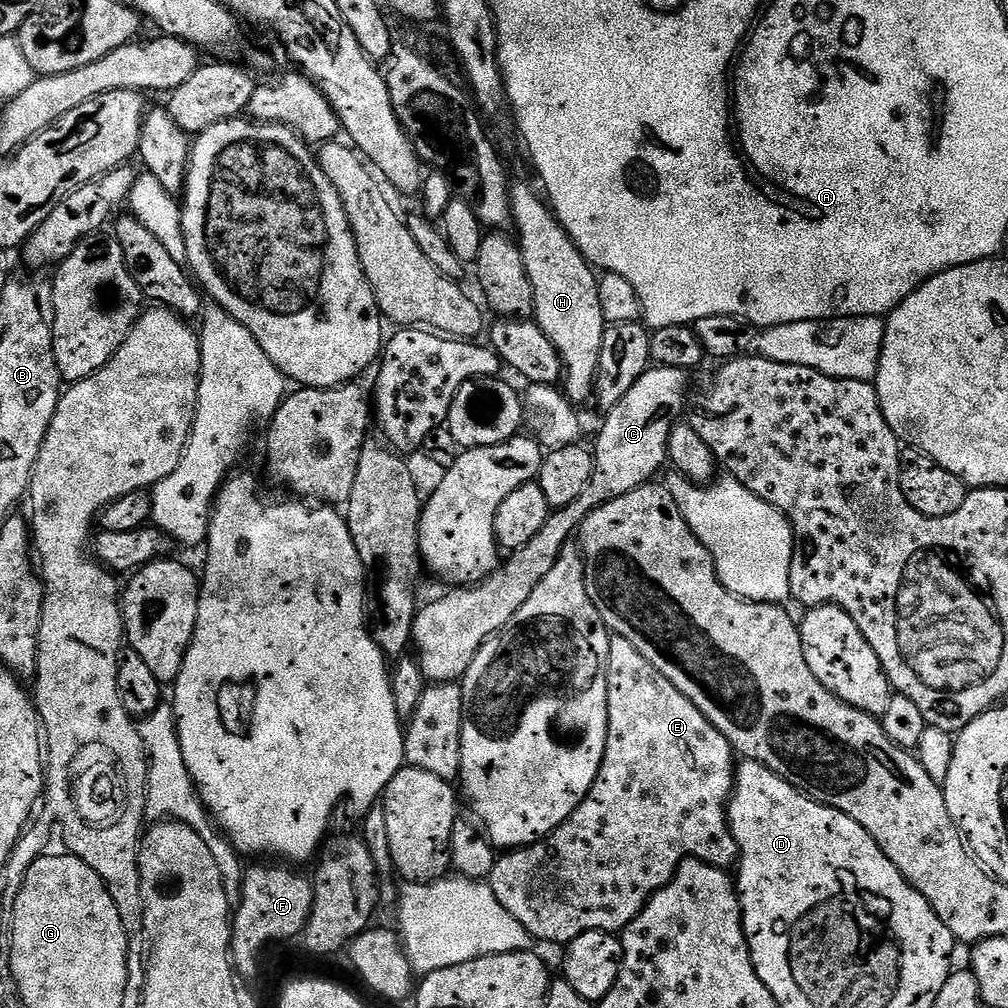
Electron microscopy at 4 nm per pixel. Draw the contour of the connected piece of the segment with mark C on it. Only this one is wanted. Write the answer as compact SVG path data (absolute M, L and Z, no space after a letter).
M649 367L642 378L630 386L626 398L622 398L618 406L607 409L605 416L608 417L596 436L592 477L586 490L582 490L582 494L565 508L555 509L549 514L546 526L542 526L539 534L526 547L511 553L508 561L505 564L503 561L487 579L471 586L453 587L445 596L430 601L417 611L412 638L425 681L432 684L463 681L478 650L494 633L505 628L518 610L522 610L538 582L550 574L560 552L569 547L571 540L568 539L571 536L573 539L581 522L594 509L614 498L622 498L622 494L630 494L630 490L640 488L655 477L652 475L668 460L670 434L674 426L681 423L683 416L680 415L683 412L685 415L686 401L690 396L688 379L689 373L682 370Z

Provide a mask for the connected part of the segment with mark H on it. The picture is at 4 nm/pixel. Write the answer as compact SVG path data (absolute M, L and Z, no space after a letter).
M513 183L511 189L515 235L536 303L534 319L546 338L554 342L564 363L563 393L572 404L580 406L583 400L593 399L596 371L602 354L606 325L602 302L598 302L600 281L592 265L568 237L568 232L557 220L545 197L528 184Z

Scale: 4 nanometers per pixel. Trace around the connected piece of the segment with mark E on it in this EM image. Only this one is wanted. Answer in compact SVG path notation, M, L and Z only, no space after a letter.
M613 635L608 659L608 737L598 778L590 794L580 803L578 810L574 810L574 814L565 824L558 826L545 840L537 840L526 848L505 851L497 859L490 877L494 898L502 902L505 910L533 938L537 941L545 940L548 944L567 946L574 938L587 932L623 933L644 909L648 899L659 888L665 888L672 881L676 867L684 860L701 860L725 870L731 869L737 863L740 851L734 842L732 831L728 829L728 801L732 799L736 786L737 767L738 760L734 755L732 743L709 722L706 714L702 714L702 710L698 710L698 706L694 706L694 702L690 702L690 698L686 698L686 694L682 694L682 690L678 690L678 686L674 686L670 678L662 678L662 674L658 674L658 670L654 670L654 666L650 666L650 662L646 662L646 658L642 658L642 654L638 654L638 650L630 642L626 642L626 638Z

